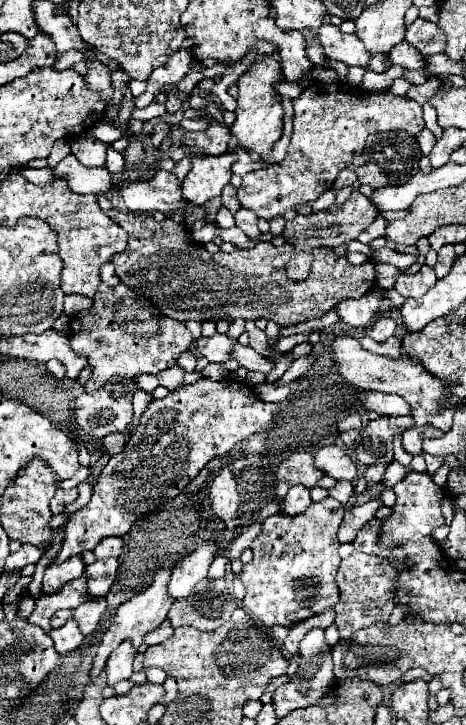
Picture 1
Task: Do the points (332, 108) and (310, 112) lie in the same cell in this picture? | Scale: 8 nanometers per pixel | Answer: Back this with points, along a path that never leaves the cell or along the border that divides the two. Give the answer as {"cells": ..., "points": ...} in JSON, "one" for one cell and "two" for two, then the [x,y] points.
{"cells":"one","points":[[322,103]]}

